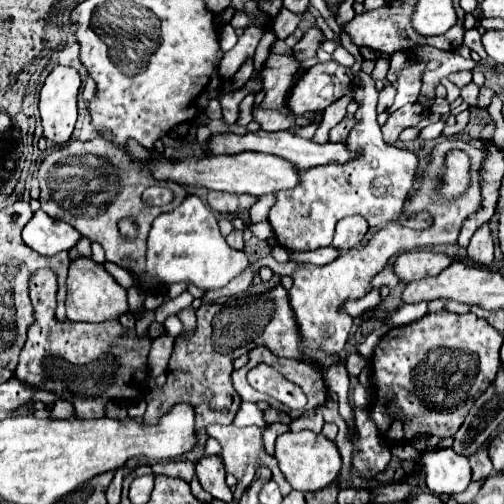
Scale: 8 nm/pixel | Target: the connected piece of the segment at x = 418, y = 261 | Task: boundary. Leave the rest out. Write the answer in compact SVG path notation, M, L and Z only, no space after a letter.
M412 251L412 253L398 255L392 269L398 275L400 283L410 283L414 279L436 275L448 265L450 265L450 257L446 257L442 253L436 253L436 251Z

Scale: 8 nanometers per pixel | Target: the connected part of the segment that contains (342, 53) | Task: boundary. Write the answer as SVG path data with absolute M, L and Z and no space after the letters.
M338 47L338 49L332 53L332 57L336 59L337 63L346 67L351 67L356 63L356 57L354 57L346 47Z

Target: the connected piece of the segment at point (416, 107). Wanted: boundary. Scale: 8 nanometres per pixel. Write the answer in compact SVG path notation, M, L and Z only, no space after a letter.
M408 103L404 107L400 107L398 111L394 111L388 121L382 125L382 133L384 133L384 141L388 141L390 145L394 145L398 141L398 135L408 129L418 125L420 121L428 119L428 109L422 103Z

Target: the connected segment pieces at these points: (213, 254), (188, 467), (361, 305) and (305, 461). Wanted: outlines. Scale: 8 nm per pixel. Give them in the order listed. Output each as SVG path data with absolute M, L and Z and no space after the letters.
M188 195L174 211L154 219L148 235L146 269L134 277L136 287L168 287L172 283L188 283L200 289L220 289L248 267L244 251L232 249L218 231L218 219L198 195Z
M168 461L168 463L154 463L154 473L168 475L168 477L180 477L184 481L190 481L194 477L194 463L192 461Z
M374 289L374 291L370 291L368 295L364 295L364 297L360 297L360 299L348 299L348 305L342 305L340 311L348 313L352 319L356 319L356 317L360 317L364 311L372 309L372 307L378 305L378 303L380 303L380 289Z
M286 431L276 439L274 457L278 461L278 467L286 481L296 491L318 491L326 485L330 485L338 473L340 473L340 453L334 445L334 441L328 441L324 435L316 435L312 431Z

